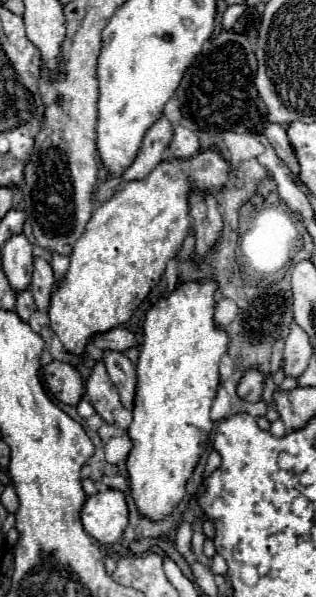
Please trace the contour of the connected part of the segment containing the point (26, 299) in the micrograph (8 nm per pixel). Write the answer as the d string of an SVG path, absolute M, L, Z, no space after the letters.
M24 291L22 295L18 295L18 303L16 303L16 313L18 317L28 323L30 316L36 311L36 305L31 291Z

